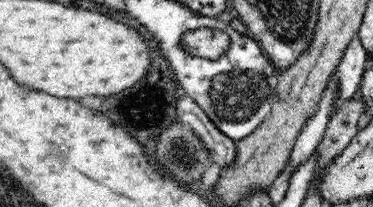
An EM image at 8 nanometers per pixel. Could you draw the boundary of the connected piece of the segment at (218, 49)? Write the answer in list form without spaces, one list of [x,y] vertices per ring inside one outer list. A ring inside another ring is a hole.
[[[197,28],[186,31],[180,37],[180,46],[187,53],[205,58],[223,57],[229,45],[229,36],[218,29]]]

